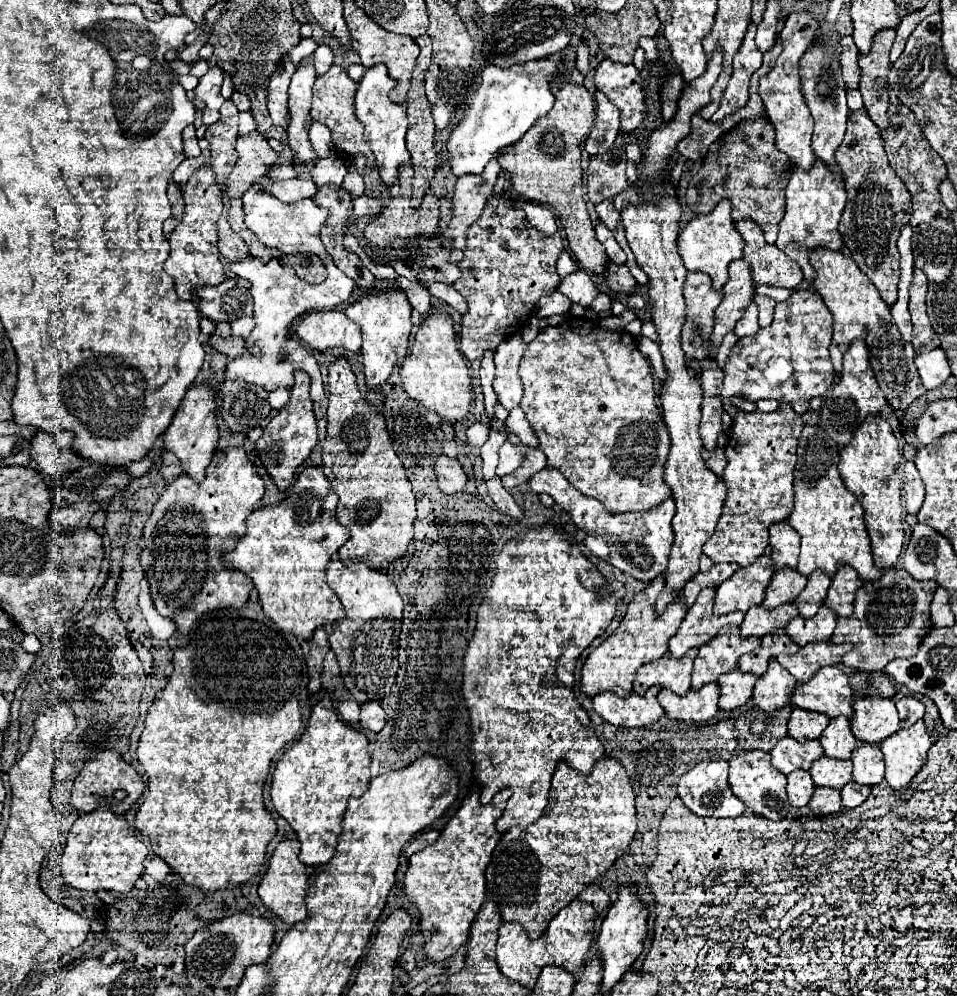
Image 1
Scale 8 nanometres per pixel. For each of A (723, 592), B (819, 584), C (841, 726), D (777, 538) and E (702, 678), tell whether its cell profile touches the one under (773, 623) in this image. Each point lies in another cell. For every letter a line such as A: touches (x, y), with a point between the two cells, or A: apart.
A: touches (753, 607)
B: touches (796, 608)
C: apart
D: apart
E: touches (747, 637)

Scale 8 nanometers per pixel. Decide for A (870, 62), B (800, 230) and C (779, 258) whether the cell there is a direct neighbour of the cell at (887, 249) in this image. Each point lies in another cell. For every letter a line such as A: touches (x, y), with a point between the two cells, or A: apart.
A: touches (872, 119)
B: touches (842, 212)
C: apart

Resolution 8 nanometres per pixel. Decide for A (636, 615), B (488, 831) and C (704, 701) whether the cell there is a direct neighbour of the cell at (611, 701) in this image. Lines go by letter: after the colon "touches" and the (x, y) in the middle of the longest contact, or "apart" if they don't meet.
A: touches (612, 693)
B: apart
C: touches (659, 703)

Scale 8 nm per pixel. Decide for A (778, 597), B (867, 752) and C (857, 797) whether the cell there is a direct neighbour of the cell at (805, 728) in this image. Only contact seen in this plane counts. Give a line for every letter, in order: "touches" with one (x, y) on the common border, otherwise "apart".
A: apart
B: apart
C: apart

